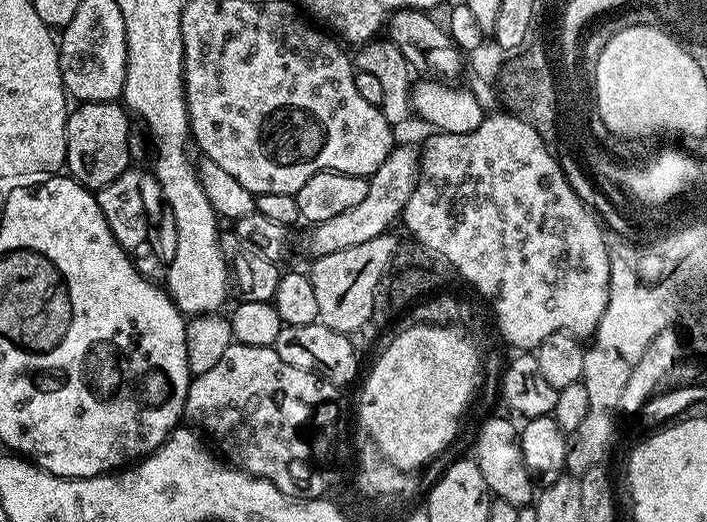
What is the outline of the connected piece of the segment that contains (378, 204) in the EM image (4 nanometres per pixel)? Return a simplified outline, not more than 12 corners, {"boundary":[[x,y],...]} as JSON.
{"boundary":[[404,144],[368,180],[366,198],[311,229],[313,257],[389,231],[416,185]]}

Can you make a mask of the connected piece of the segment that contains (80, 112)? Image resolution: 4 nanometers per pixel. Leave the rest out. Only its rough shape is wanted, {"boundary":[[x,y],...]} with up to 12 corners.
{"boundary":[[120,102],[68,113],[66,172],[99,190],[129,171]]}

